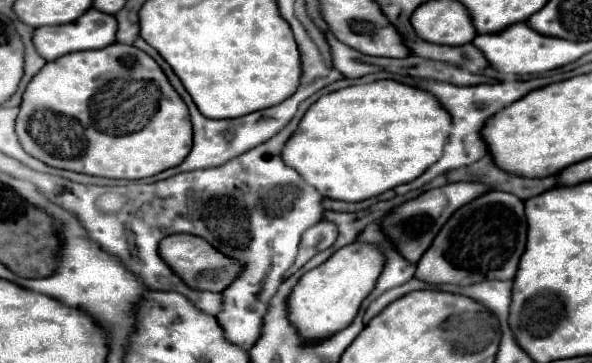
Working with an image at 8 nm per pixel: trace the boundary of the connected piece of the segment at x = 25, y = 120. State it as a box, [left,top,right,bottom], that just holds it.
[17,43,193,179]

